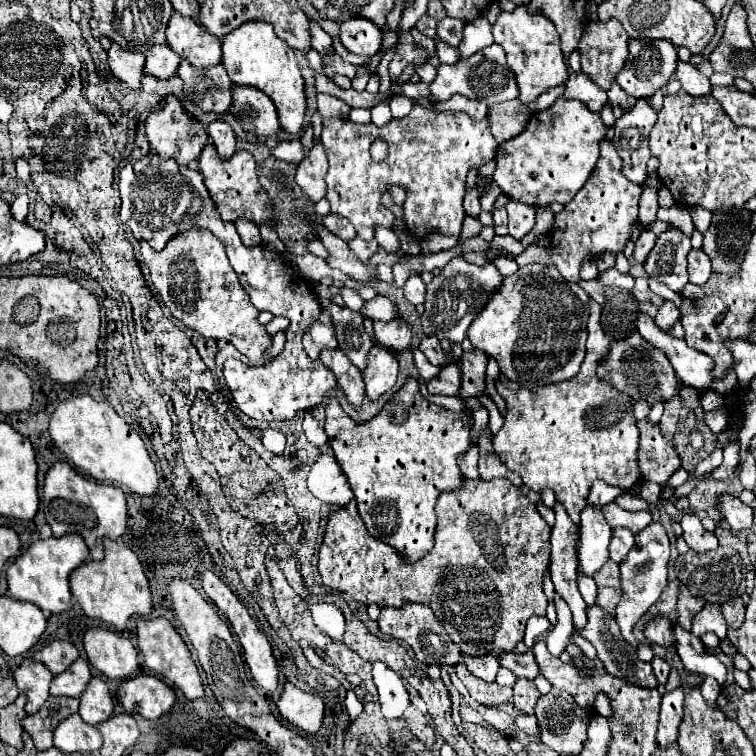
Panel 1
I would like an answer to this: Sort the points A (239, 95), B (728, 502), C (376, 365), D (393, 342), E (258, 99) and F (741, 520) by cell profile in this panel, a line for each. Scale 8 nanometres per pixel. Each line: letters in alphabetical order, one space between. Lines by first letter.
A E
B F
C
D

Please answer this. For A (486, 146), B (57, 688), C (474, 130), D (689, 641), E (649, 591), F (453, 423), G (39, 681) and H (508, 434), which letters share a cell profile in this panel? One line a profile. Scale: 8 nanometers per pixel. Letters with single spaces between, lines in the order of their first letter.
A C
B
D
E
F
G
H

